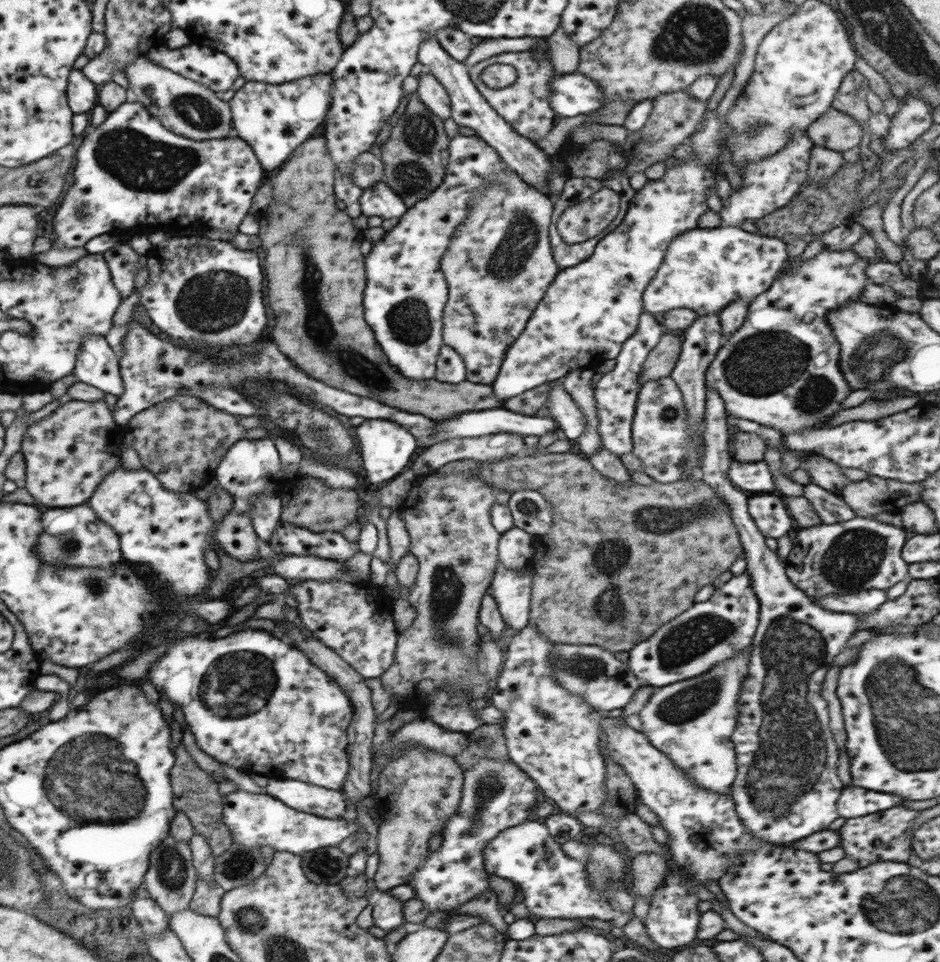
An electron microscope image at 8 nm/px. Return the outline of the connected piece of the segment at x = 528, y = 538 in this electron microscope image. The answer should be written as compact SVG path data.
M516 526L503 532L499 538L499 562L508 570L528 568L533 556L534 536Z

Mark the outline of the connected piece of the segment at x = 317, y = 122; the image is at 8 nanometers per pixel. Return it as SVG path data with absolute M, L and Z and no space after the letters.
M331 72L298 78L284 84L247 81L229 100L235 135L253 147L265 171L273 171L322 126L332 102L332 88Z

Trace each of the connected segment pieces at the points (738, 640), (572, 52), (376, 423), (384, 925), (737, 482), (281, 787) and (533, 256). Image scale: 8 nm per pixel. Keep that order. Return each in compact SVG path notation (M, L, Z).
M748 571L715 589L706 602L694 602L688 609L663 624L654 634L630 650L630 671L652 688L668 686L698 677L718 663L732 659L742 648L749 648L759 623L760 603Z
M559 26L546 38L546 41L551 51L550 58L555 72L562 74L576 73L579 69L581 48L566 36L563 28Z
M368 420L356 426L356 438L362 451L362 462L366 470L366 483L390 482L410 466L410 458L419 447L416 439L403 426L391 420Z
M374 888L370 895L369 904L373 908L373 922L378 928L382 928L386 933L400 928L405 922L403 915L403 902L392 897L388 890Z
M733 460L729 464L727 477L735 487L748 493L770 493L776 489L765 461L743 463Z
M269 779L266 793L286 806L332 820L342 818L346 810L344 794L292 779Z
M510 174L508 180L502 182L500 185L496 184L496 182L490 182L488 188L486 188L482 194L478 194L478 196L474 198L474 204L470 206L464 224L458 226L458 230L454 232L454 240L450 242L450 246L448 246L448 249L446 249L442 255L441 271L444 273L444 278L449 285L448 302L444 308L442 319L443 344L451 346L461 355L466 367L466 380L470 382L491 385L497 379L506 351L526 328L527 322L532 317L532 314L534 314L536 306L542 301L547 289L560 271L559 266L554 260L549 240L549 226L550 222L552 222L550 217L552 216L553 210L554 203L550 201L550 198L538 190L531 188L530 185L523 182L523 179L516 176L516 174Z

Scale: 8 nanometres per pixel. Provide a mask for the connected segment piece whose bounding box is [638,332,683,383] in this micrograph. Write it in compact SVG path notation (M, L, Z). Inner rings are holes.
M672 332L662 335L643 364L638 377L639 382L645 383L649 380L669 376L678 362L682 343L682 337L676 337Z

